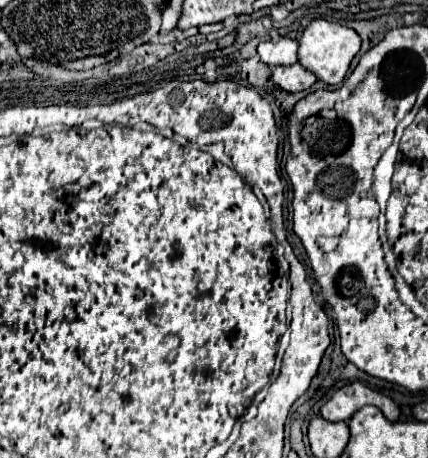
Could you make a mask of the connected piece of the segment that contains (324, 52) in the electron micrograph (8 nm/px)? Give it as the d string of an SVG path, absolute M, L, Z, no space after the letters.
M312 19L308 23L308 27L304 29L304 35L300 39L300 49L298 49L298 61L312 71L320 81L330 83L330 85L338 85L344 75L348 73L348 67L354 59L354 55L360 51L360 35L344 25L338 23L330 23L326 19Z

